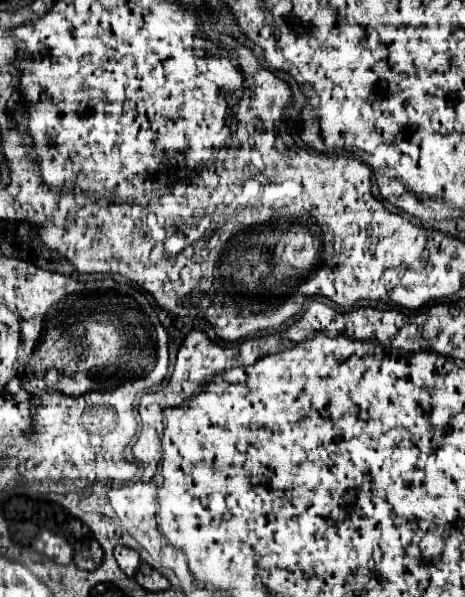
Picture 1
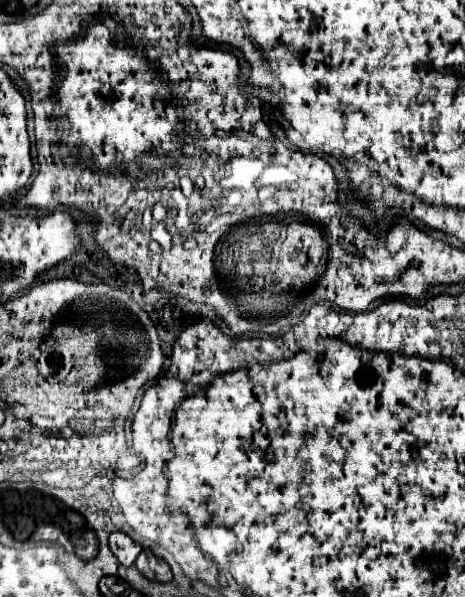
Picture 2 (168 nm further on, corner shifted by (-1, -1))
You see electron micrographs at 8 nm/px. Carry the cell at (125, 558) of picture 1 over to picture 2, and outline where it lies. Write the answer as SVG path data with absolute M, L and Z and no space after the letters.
M114 532L110 536L110 550L112 550L112 554L118 558L118 562L122 566L132 566L134 560L138 558L138 554L142 552L142 546L136 544L128 534Z

